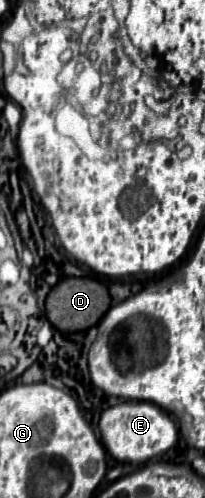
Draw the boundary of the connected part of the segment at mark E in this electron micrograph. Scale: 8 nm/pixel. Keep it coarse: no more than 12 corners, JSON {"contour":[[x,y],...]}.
{"contour":[[145,400],[107,408],[99,432],[121,464],[171,450],[181,432]]}

